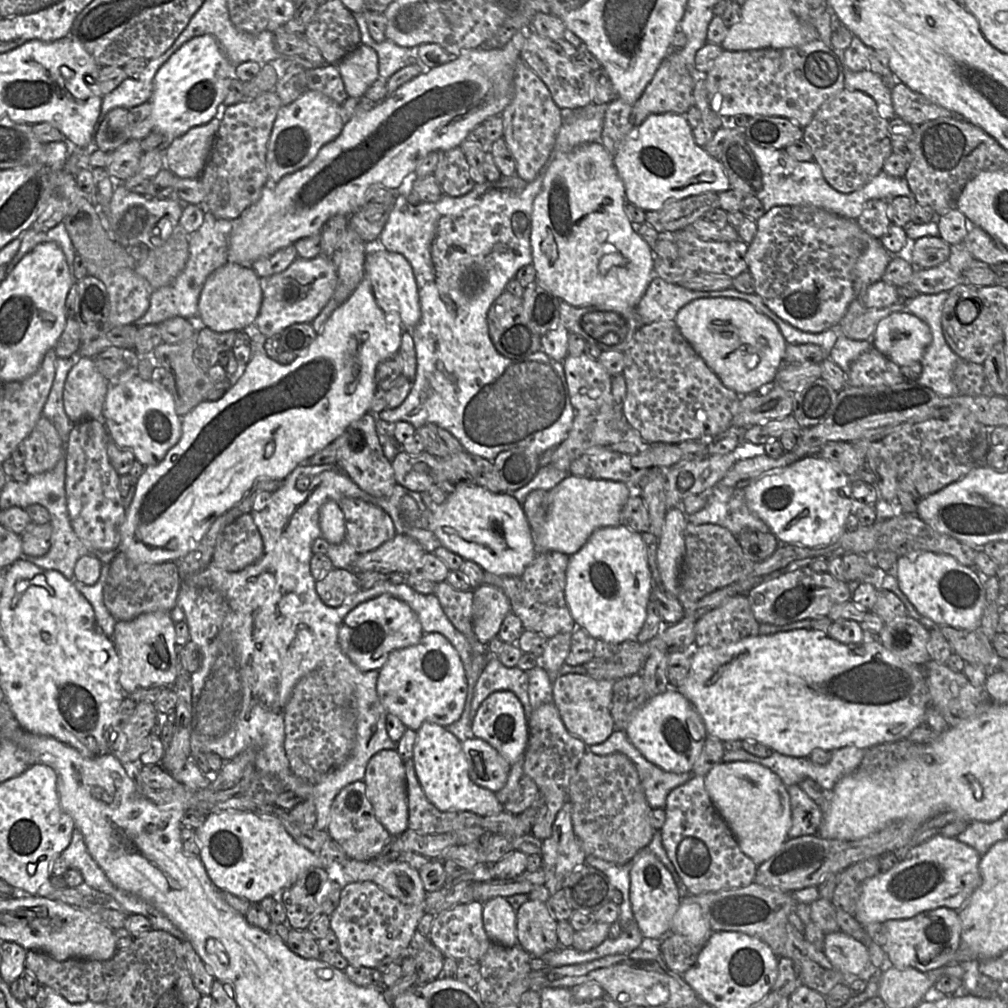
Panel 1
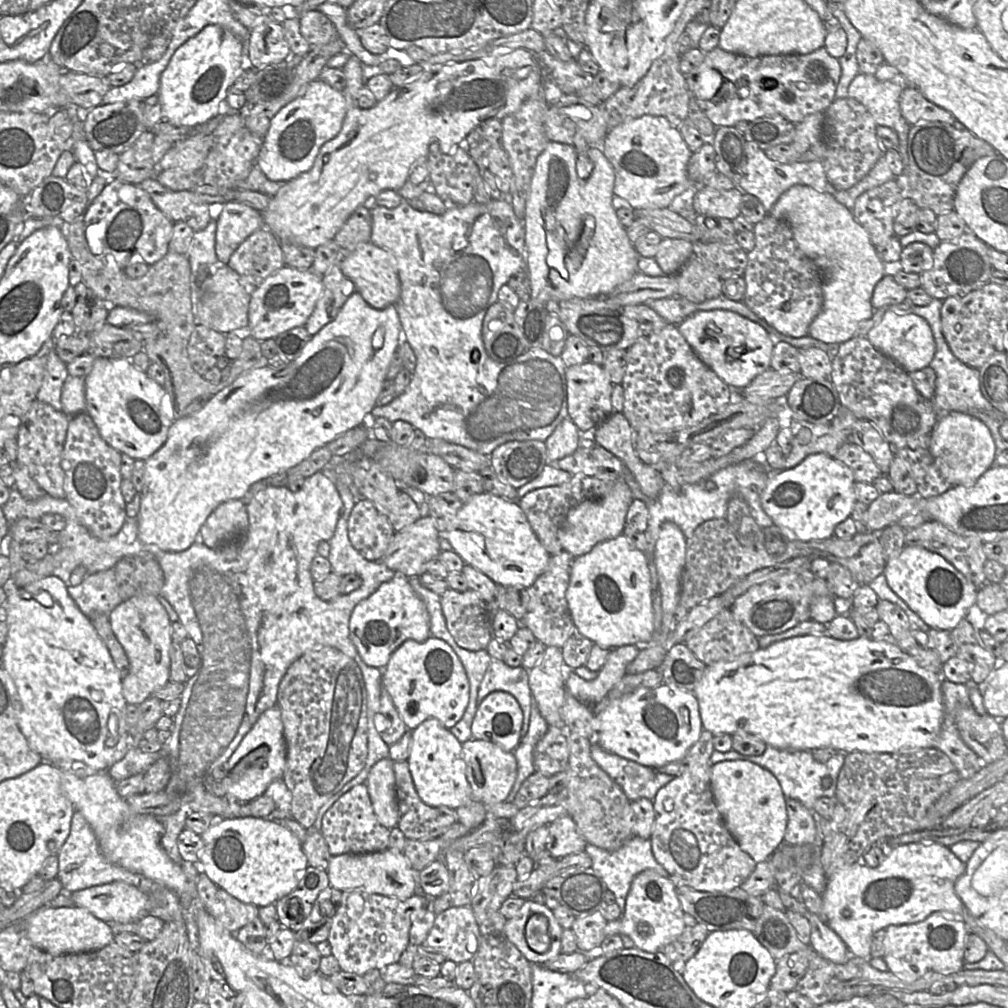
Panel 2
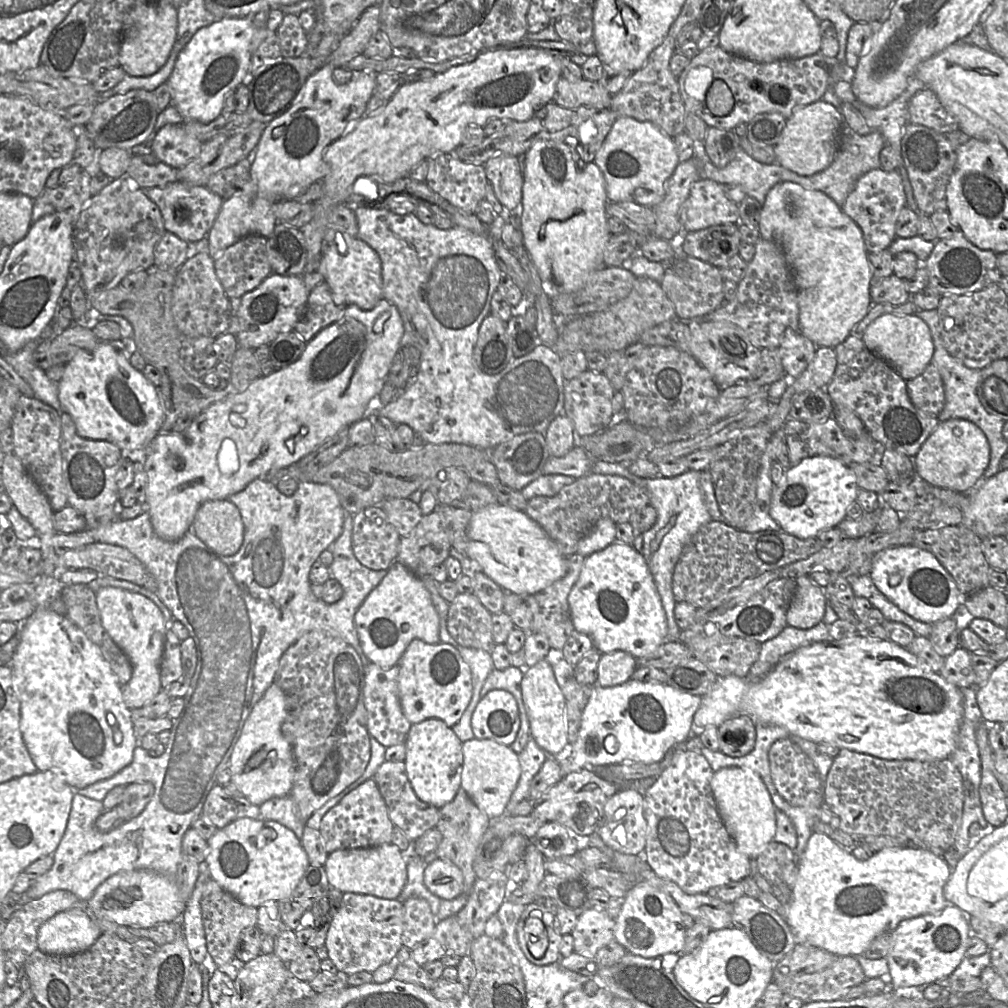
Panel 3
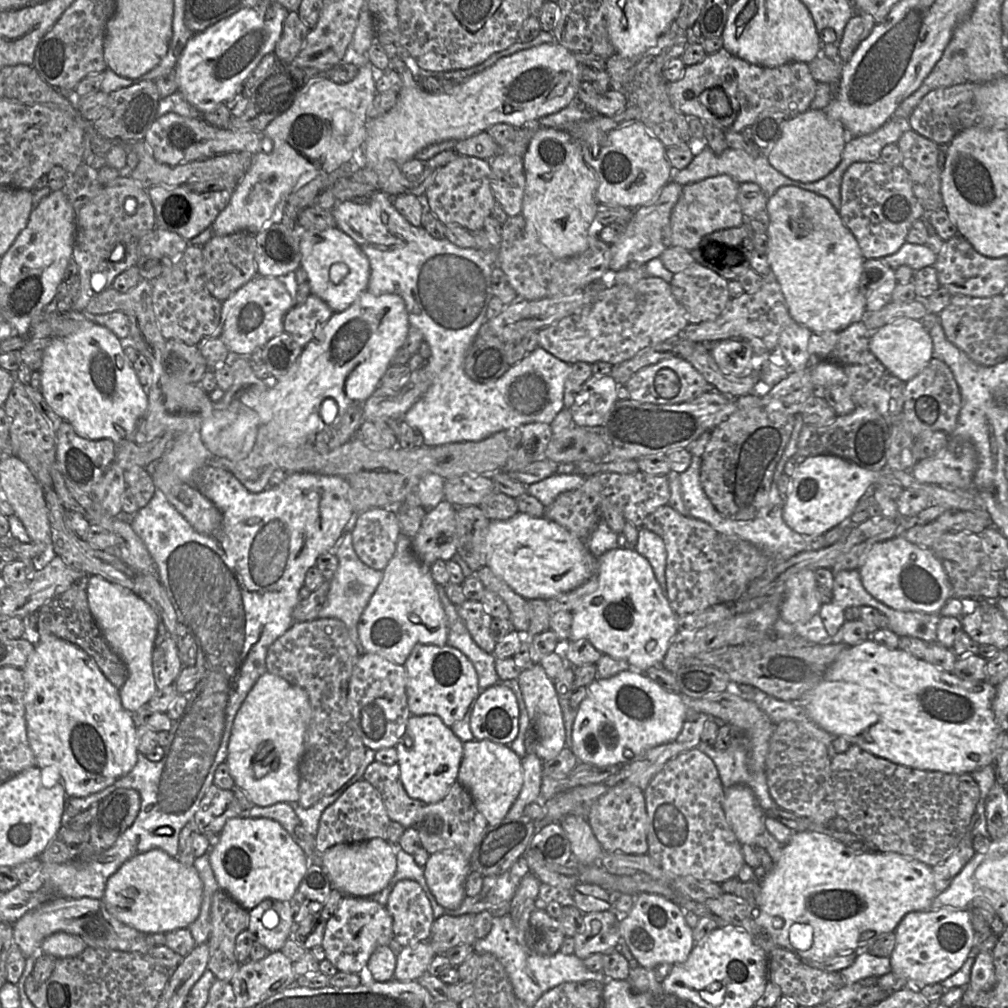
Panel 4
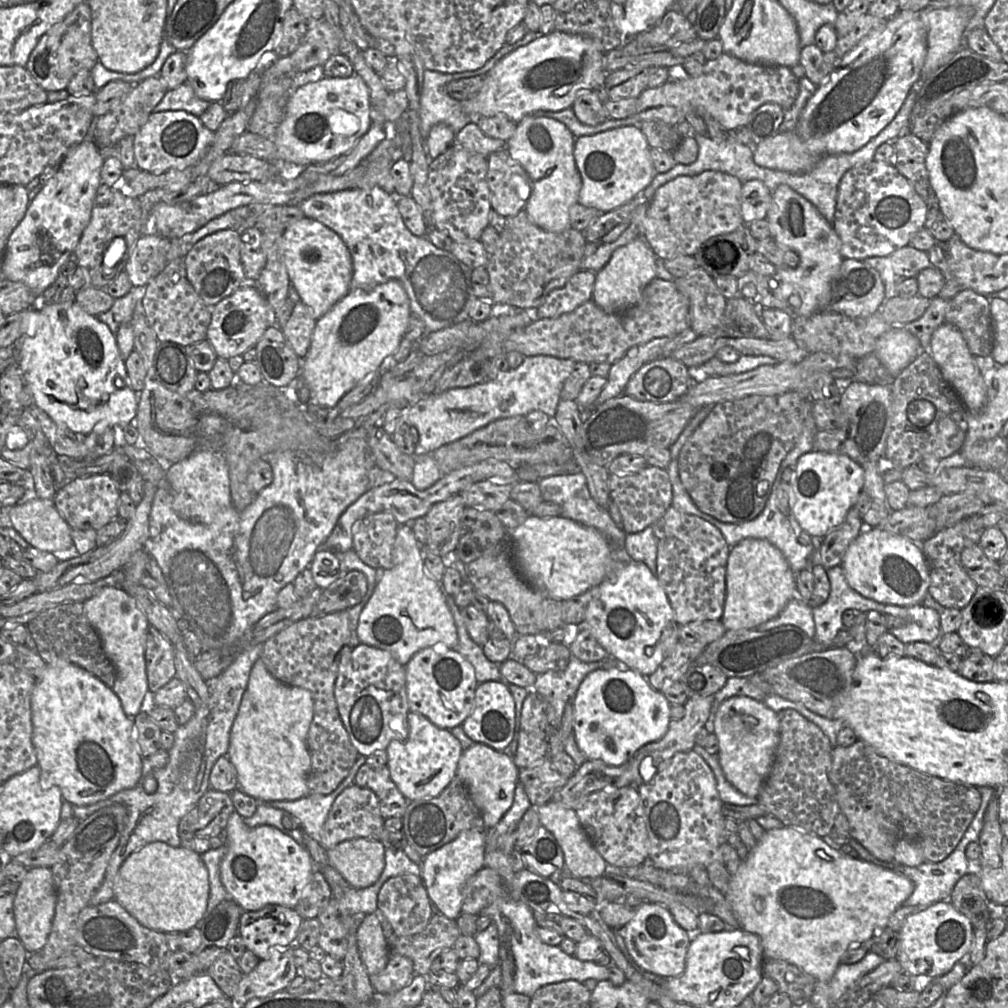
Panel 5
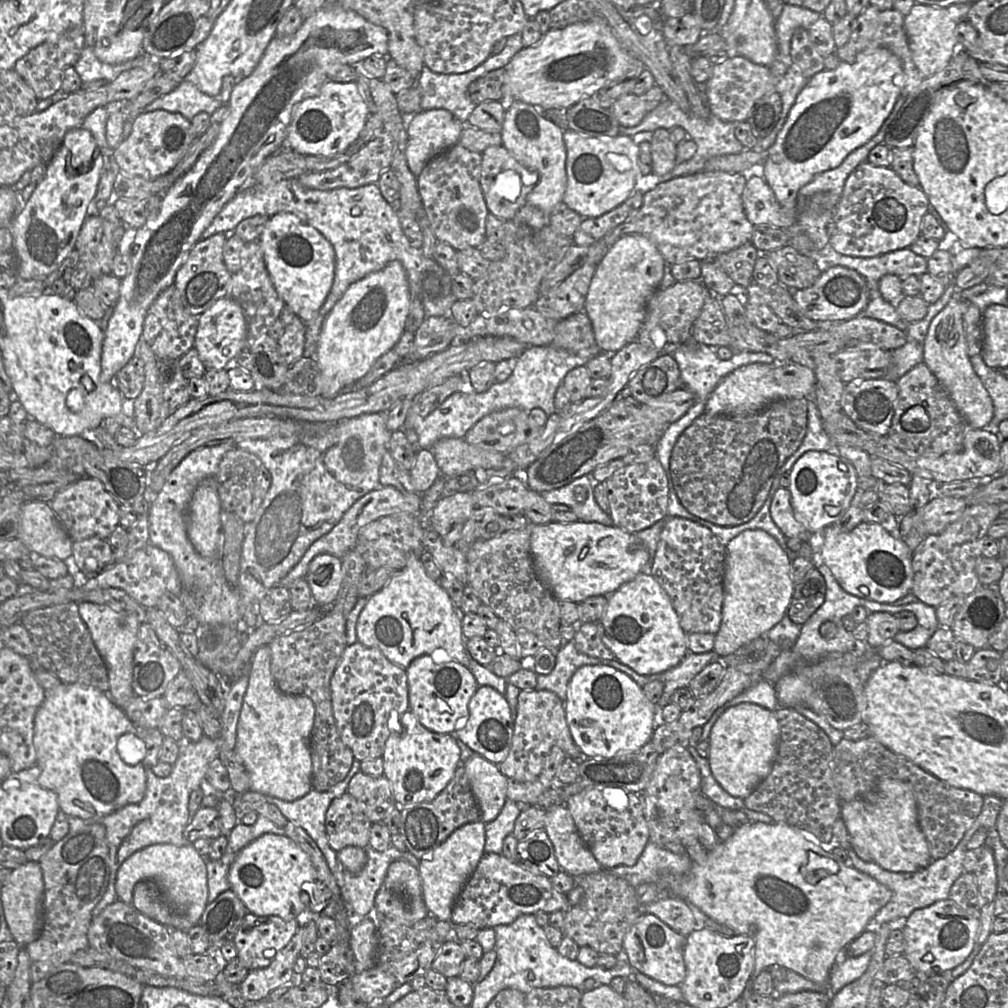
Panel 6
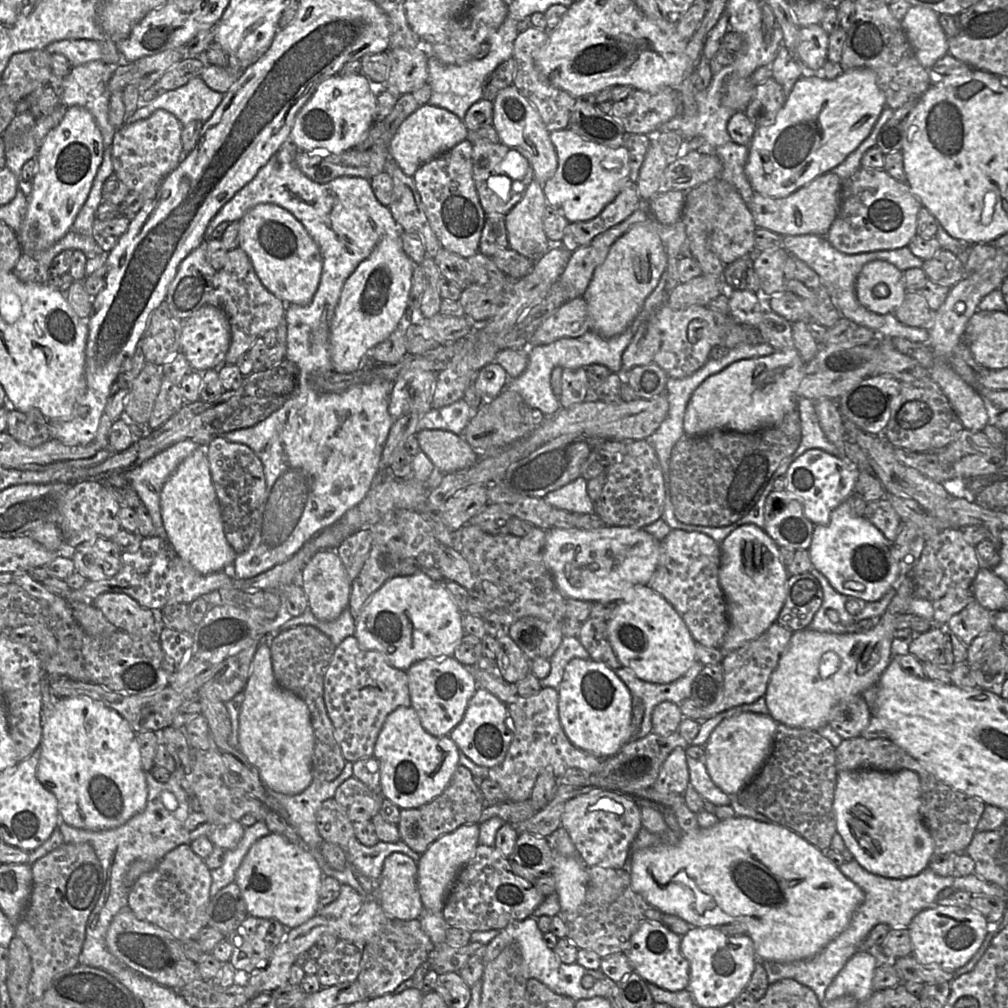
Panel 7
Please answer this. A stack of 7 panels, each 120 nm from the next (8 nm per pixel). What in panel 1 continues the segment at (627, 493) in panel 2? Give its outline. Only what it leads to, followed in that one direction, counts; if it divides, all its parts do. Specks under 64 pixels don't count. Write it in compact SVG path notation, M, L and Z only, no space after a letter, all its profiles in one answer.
M568 475L548 492L545 524L541 533L534 534L536 553L557 551L574 555L596 529L620 525L620 513L630 496L630 488L623 482Z

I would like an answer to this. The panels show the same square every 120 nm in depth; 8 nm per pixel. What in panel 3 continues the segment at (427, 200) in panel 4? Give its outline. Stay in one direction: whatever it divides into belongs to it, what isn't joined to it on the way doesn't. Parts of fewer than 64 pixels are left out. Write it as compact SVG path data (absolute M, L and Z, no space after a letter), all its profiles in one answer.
M454 150L451 152L435 154L427 157L427 175L425 183L450 202L462 210L475 213L482 199L486 196L488 180L484 165L463 162L457 158Z

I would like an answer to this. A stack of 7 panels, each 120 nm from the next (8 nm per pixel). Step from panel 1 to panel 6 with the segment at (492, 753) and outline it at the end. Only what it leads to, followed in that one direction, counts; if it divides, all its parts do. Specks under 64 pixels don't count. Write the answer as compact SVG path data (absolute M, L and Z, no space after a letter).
M473 753L460 764L464 765L472 792L478 802L481 820L484 823L494 820L507 800L508 778L500 772L498 765L478 753Z

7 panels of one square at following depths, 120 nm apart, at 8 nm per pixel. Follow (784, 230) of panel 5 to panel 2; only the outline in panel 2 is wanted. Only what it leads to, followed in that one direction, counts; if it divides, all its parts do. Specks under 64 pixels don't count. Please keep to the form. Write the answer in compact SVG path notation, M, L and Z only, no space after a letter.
M802 184L793 185L786 190L768 214L789 224L798 247L816 264L823 276L823 306L810 324L808 336L826 344L842 344L856 336L860 323L872 316L874 309L871 299L874 288L889 270L878 257L869 233L852 212L832 195Z

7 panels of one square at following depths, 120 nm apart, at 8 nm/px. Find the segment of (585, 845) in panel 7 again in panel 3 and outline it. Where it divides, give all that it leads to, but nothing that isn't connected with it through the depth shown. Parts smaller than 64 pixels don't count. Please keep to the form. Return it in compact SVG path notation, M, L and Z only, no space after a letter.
M621 787L611 796L597 834L609 848L628 855L643 854L647 836L644 797L635 788Z

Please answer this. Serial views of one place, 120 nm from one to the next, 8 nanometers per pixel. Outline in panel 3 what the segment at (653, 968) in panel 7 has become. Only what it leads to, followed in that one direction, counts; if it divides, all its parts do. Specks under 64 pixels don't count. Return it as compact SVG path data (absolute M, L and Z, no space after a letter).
M646 881L638 882L629 891L614 927L614 939L624 946L626 952L644 958L661 957L666 953L681 954L685 934L682 912L673 898Z

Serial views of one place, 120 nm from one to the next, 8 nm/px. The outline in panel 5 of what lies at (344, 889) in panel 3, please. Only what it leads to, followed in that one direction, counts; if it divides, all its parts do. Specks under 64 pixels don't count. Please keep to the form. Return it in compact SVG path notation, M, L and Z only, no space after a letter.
M346 840L327 851L328 864L352 887L367 888L379 879L385 868L385 850L381 841Z

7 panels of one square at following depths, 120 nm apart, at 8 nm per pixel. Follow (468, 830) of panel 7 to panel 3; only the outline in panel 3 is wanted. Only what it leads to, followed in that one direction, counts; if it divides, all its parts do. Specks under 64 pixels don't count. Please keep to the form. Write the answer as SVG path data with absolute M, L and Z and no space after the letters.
M438 857L426 865L424 884L437 897L451 900L463 893L464 878L455 864Z

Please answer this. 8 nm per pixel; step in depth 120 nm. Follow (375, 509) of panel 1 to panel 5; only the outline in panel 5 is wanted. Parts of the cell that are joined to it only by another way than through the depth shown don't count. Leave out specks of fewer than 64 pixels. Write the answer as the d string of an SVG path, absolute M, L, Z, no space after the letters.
M389 512L365 516L352 527L353 549L370 567L377 570L389 568L399 525Z

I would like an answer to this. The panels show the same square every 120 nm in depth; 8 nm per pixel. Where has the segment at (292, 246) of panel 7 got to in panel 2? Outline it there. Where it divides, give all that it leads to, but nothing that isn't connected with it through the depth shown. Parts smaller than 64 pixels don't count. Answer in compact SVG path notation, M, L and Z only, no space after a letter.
M371 242L358 244L351 251L344 251L344 257L339 262L343 274L355 285L356 291L375 309L384 309L394 305L401 292L400 279L394 256L388 251Z

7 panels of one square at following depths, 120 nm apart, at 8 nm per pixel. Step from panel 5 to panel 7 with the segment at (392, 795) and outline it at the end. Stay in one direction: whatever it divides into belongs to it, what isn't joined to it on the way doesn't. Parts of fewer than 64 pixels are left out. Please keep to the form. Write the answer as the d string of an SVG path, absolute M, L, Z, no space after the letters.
M352 775L337 788L333 798L346 810L349 819L355 822L371 820L380 813L385 797Z

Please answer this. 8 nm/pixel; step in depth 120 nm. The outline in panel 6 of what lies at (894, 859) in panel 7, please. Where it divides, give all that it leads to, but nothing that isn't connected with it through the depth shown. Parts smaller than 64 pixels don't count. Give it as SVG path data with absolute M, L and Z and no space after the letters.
M893 778L881 779L871 796L841 803L840 816L852 844L866 848L872 862L883 869L916 872L931 863L929 845L918 824L916 799L909 783Z

